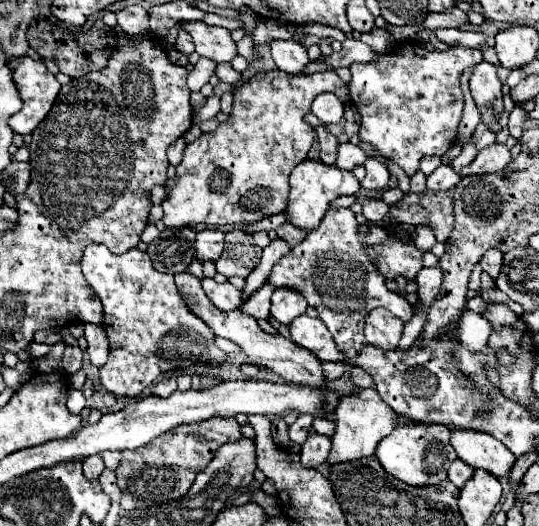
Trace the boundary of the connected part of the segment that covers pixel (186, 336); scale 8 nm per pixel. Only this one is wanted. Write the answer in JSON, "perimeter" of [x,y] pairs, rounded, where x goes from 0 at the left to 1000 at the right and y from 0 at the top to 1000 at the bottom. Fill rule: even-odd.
{"perimeter":[[[165,466],[154,477],[150,504],[154,504],[158,530],[165,534],[165,542],[173,546],[173,553],[191,576],[191,595],[195,595],[191,622],[202,641],[206,671],[202,671],[202,686],[184,705],[187,705],[187,728],[202,747],[217,755],[254,755],[269,736],[276,736],[295,717],[295,709],[321,705],[321,698],[343,702],[354,690],[410,694],[425,686],[421,671],[399,660],[395,629],[388,629],[388,622],[369,603],[362,603],[340,576],[321,538],[321,523],[288,515],[269,477],[243,473],[224,485],[210,485],[195,466]]]}

